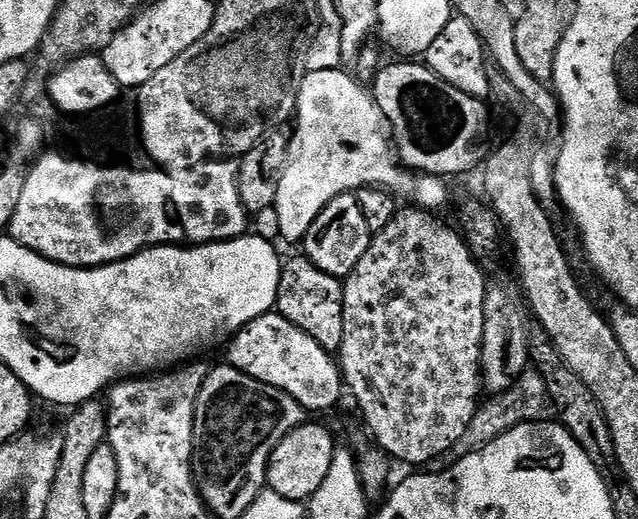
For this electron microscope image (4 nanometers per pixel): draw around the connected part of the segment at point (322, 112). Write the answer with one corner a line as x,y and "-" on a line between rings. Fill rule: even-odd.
344,69
309,71
304,76
298,93
294,116
295,127
296,132
293,130
288,140
288,156
284,168
280,170
278,193
275,195
278,229
283,242
299,244
327,203
334,201
334,197
355,193
362,187
382,187
400,197
412,195
416,191
414,203
420,209
437,209
436,207
442,206
448,199
443,178
425,174
416,178
394,162
390,132
385,124
382,109
378,105
375,94
361,83
355,74
348,72
347,75

